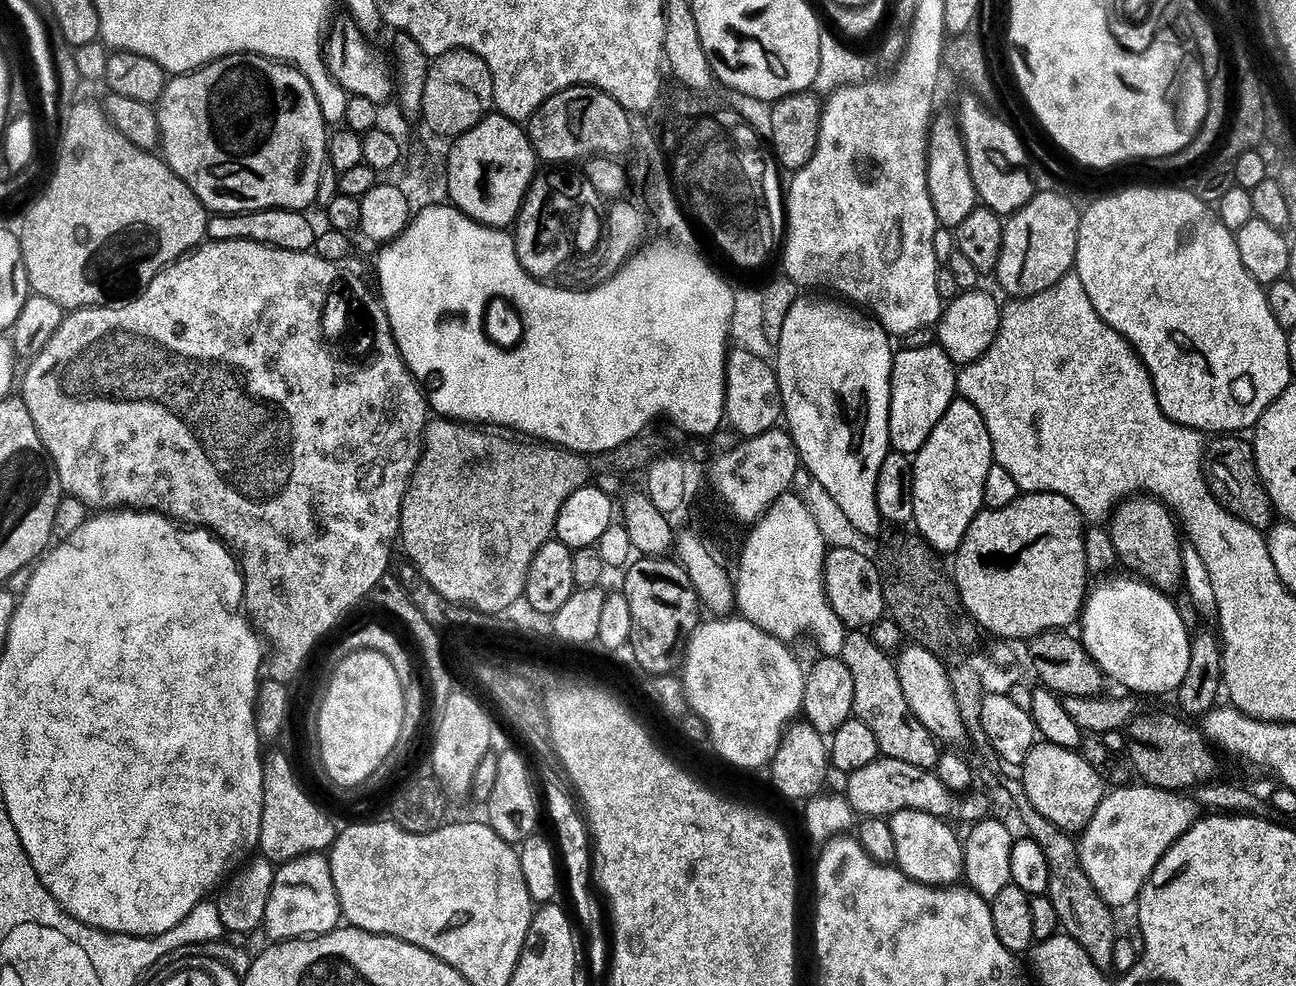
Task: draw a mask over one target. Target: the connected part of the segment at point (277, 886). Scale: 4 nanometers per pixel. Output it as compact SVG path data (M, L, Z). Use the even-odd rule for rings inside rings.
M321 853L303 856L281 865L276 870L275 881L262 927L269 941L309 939L324 936L336 930L342 915L337 892L331 876L330 861Z

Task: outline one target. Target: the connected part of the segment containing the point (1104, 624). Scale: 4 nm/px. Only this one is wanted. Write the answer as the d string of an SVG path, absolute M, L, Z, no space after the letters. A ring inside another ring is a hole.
M1120 576L1117 580L1108 580L1105 584L1098 585L1093 592L1091 589L1087 593L1082 605L1082 643L1105 677L1109 681L1117 680L1129 693L1146 692L1150 696L1158 696L1162 692L1172 694L1186 678L1193 637L1188 632L1189 625L1179 617L1175 599L1171 595L1167 596L1168 592L1161 590L1155 583L1141 579L1127 580Z

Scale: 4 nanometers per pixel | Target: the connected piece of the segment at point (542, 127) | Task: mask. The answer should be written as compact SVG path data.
M581 86L554 94L532 115L526 131L537 157L552 164L584 162L593 157L623 158L634 148L631 115L601 88Z

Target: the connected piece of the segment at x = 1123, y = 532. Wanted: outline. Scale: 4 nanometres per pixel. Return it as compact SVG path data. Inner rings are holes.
M1136 494L1133 500L1117 507L1111 513L1112 528L1110 535L1116 548L1116 555L1122 561L1132 559L1159 587L1168 588L1170 584L1183 577L1183 554L1181 552L1182 532L1176 529L1176 520L1172 517L1173 509L1163 499L1152 494Z

